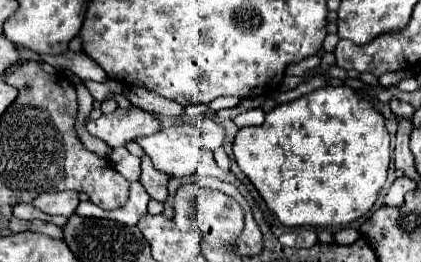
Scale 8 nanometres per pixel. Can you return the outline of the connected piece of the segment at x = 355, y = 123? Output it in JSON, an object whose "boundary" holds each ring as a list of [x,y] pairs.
{"boundary":[[[325,86],[293,102],[275,106],[261,126],[241,128],[233,140],[241,172],[253,182],[283,226],[347,226],[375,204],[387,178],[389,132],[385,118],[347,86]]]}

